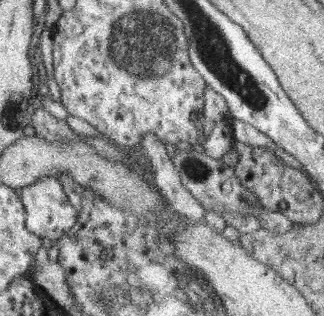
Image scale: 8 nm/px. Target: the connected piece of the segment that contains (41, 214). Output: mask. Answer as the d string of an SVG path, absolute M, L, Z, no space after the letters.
M56 176L38 178L32 185L19 189L19 199L24 205L25 227L28 232L58 240L77 223L77 212L64 191L63 184Z

